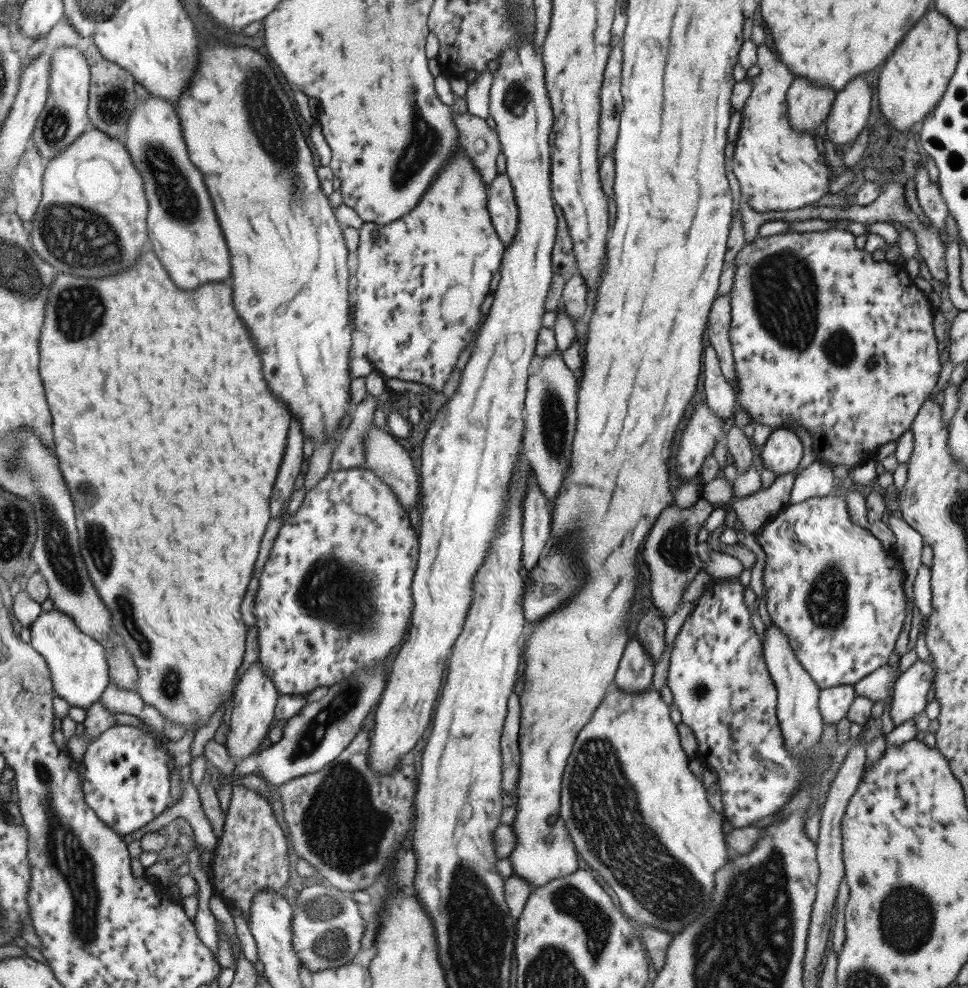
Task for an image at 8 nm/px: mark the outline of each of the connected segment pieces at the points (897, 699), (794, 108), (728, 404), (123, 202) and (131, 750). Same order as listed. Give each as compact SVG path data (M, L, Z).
M917 660L895 680L889 712L895 727L925 709L931 677L932 670L929 664L923 660Z
M795 76L786 90L787 118L790 127L797 132L813 130L828 115L834 91L828 86L814 86L802 76Z
M711 345L703 352L703 376L707 408L717 418L729 418L735 412L734 390L720 371L716 352Z
M86 130L61 152L45 161L41 200L27 229L33 250L57 273L97 278L117 274L131 266L139 252L148 248L146 212L148 211L143 180L135 170L121 140L105 136L99 130Z
M113 724L91 740L81 756L81 763L85 769L82 781L85 804L93 810L101 822L120 835L131 834L150 824L168 806L170 799L170 760L166 753L161 748L155 747L153 736L149 736L145 730L130 725Z

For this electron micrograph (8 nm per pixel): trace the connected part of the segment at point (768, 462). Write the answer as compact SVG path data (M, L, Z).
M787 428L776 429L769 431L766 442L762 444L761 462L763 468L775 475L787 474L800 465L802 452L801 442L792 431Z

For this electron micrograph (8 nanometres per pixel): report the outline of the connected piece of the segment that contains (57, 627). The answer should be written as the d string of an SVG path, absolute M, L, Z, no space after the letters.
M57 609L40 612L39 616L29 625L30 646L37 652L51 677L54 696L59 696L70 707L87 710L95 702L100 701L101 693L109 684L109 670L105 650L95 639L83 634L73 619Z

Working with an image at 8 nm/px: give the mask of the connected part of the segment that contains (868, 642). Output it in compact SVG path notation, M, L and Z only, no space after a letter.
M832 493L823 497L813 497L803 502L787 505L760 530L754 533L754 540L765 553L765 562L762 570L762 588L765 590L765 604L767 614L772 624L787 637L789 647L793 651L795 659L803 667L807 675L819 689L828 689L842 685L853 685L867 677L881 666L887 664L894 650L901 625L906 617L907 597L904 594L904 572L899 568L893 550L886 552L876 537L873 537L868 529L857 526L851 522L848 515L845 499L841 493Z

